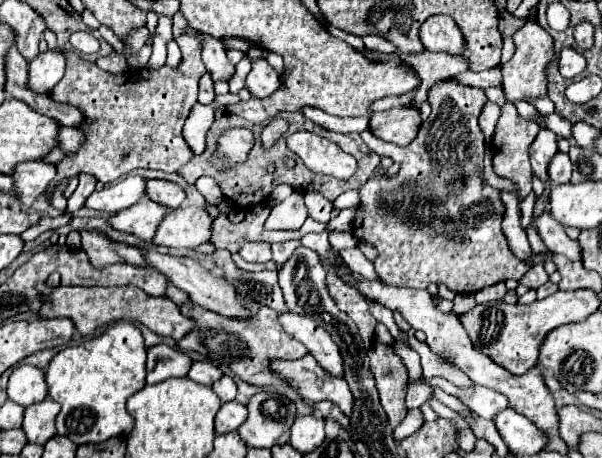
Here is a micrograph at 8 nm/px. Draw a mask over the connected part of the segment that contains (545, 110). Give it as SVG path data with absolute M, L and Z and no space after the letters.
M547 96L531 98L531 100L527 100L527 102L531 102L531 104L539 110L539 114L551 114L551 112L553 112L553 102L551 102Z

